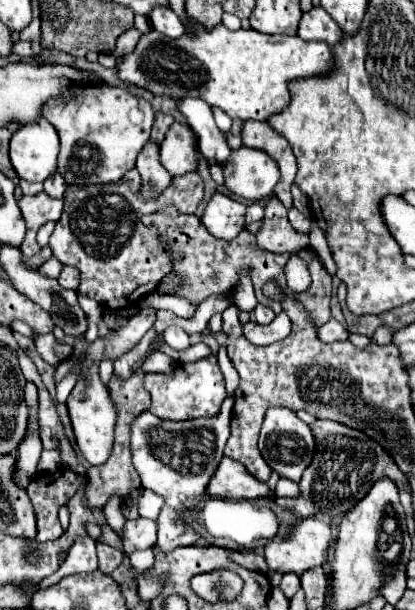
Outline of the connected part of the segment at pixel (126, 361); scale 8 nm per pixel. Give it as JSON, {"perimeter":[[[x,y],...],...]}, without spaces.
{"perimeter":[[[151,328],[151,330],[147,332],[147,336],[143,336],[143,340],[139,340],[139,344],[133,348],[133,352],[127,352],[115,360],[113,365],[114,374],[121,376],[121,378],[129,378],[129,376],[133,374],[133,364],[147,352],[147,348],[149,348],[157,338],[159,338],[159,334]]]}

